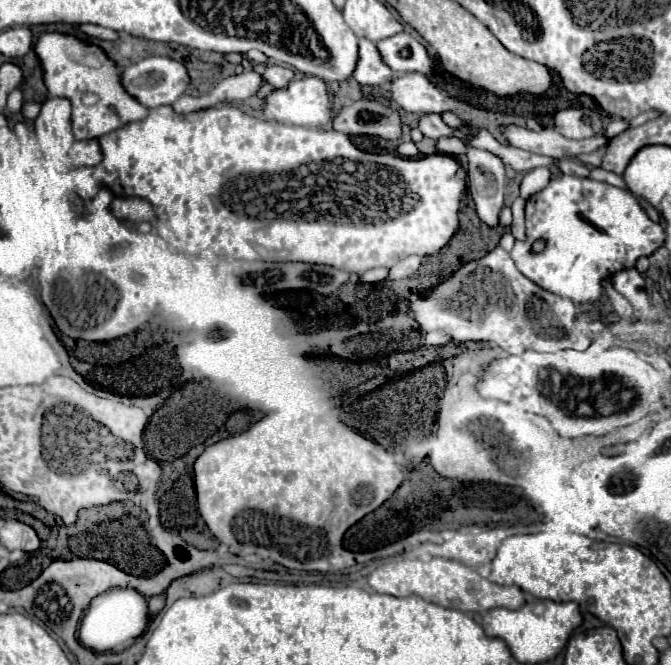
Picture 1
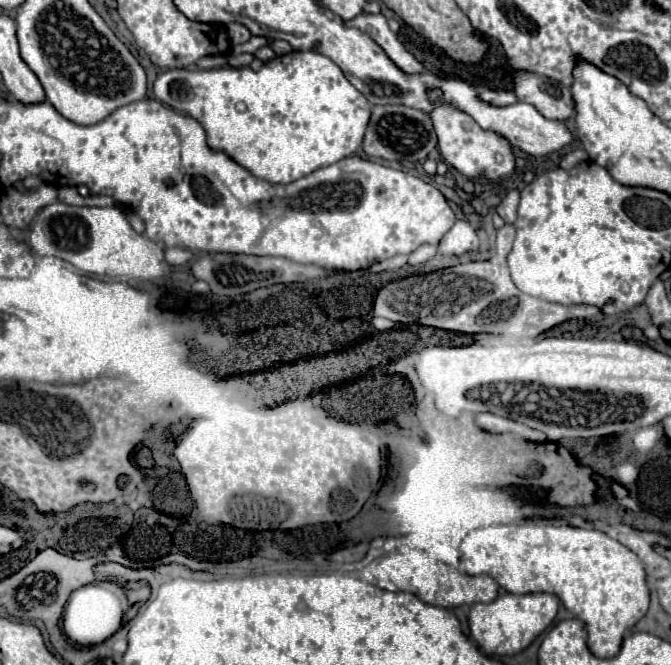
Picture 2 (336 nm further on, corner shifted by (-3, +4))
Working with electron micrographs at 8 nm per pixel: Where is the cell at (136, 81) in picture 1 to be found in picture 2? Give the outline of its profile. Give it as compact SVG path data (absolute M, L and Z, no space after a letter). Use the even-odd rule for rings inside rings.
M289 52L263 64L259 72L251 68L189 70L173 68L153 82L155 98L175 110L197 118L207 130L207 144L227 152L235 162L271 184L289 184L321 166L329 166L351 156L363 140L371 116L367 98L343 76L341 68L317 52Z

